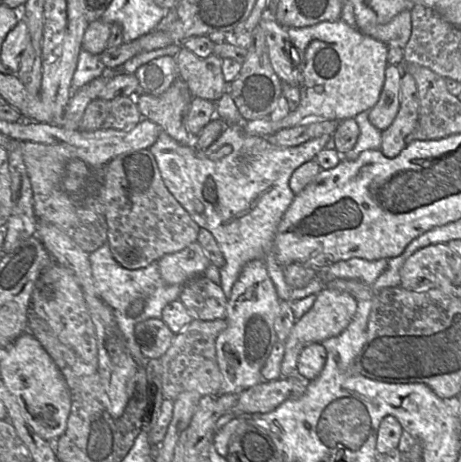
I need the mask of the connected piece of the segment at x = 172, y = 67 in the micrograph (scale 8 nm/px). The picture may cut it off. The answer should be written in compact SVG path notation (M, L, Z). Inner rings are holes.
M166 57L141 65L134 73L139 81L137 94L161 95L179 77L176 61Z

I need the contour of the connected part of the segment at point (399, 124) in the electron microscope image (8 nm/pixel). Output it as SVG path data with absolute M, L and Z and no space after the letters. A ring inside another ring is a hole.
M403 73L400 80L400 106L393 123L381 133L380 151L387 158L397 157L406 146L406 137L410 135L418 120L419 98L417 85L409 73Z

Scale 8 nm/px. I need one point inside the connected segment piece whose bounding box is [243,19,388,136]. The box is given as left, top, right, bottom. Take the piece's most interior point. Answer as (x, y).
(341, 72)

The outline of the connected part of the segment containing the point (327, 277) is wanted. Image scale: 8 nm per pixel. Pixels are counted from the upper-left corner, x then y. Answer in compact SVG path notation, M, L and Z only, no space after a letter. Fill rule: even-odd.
M352 258L331 264L325 267L325 272L318 271L318 273L325 285L334 279L354 279L372 286L377 278L386 270L388 261L385 258L378 260Z

